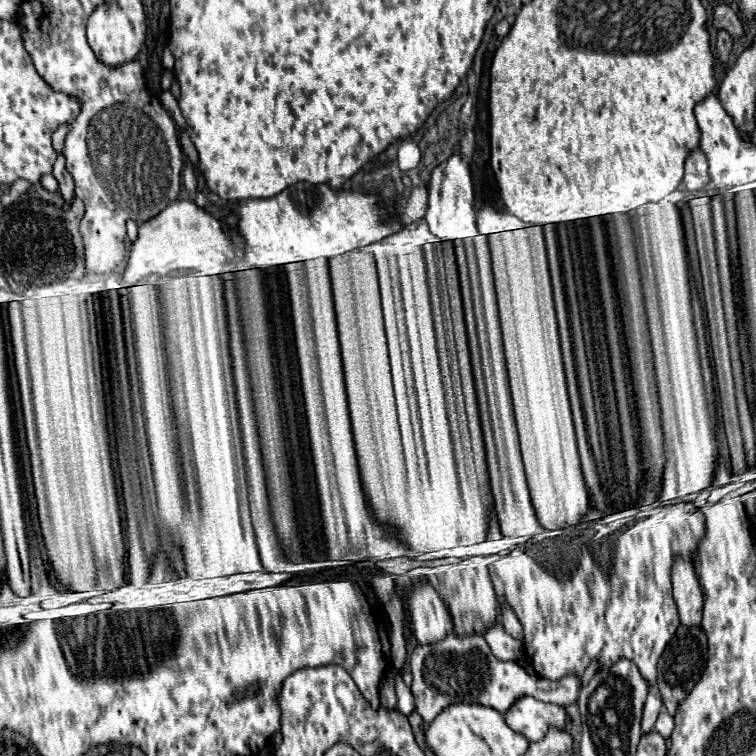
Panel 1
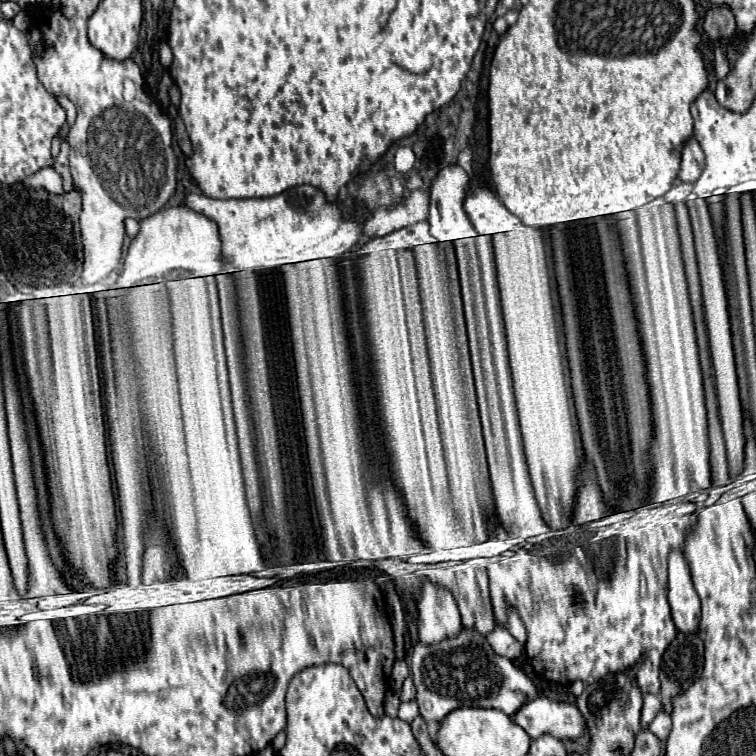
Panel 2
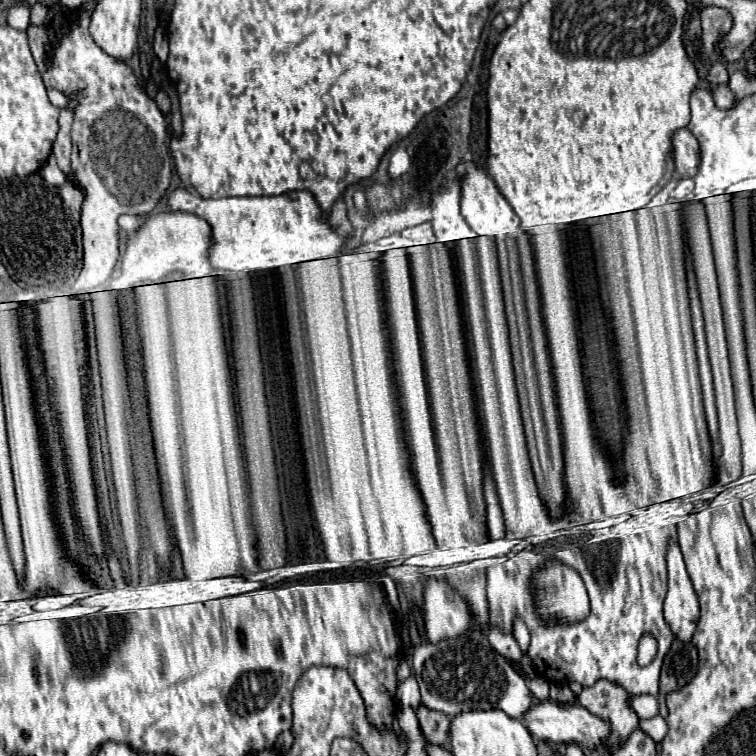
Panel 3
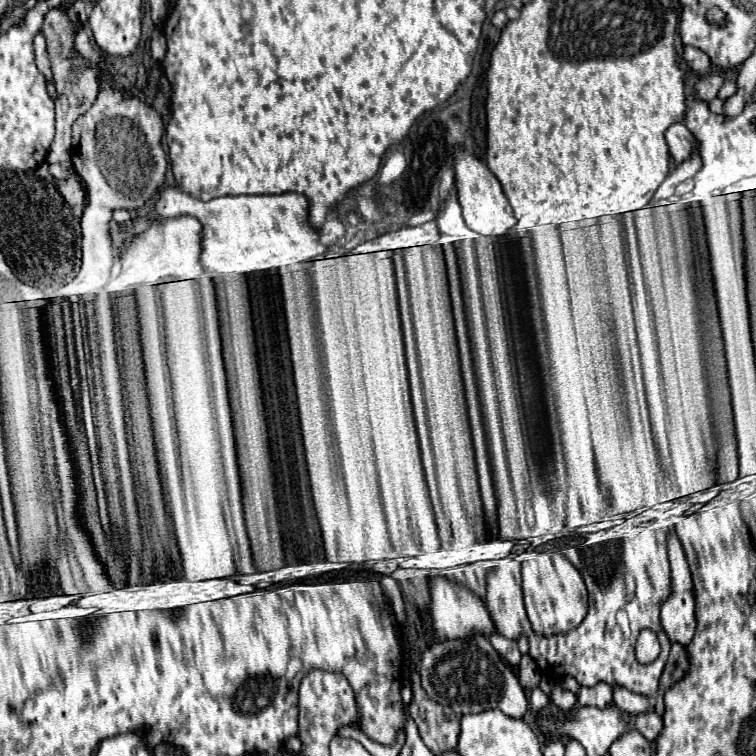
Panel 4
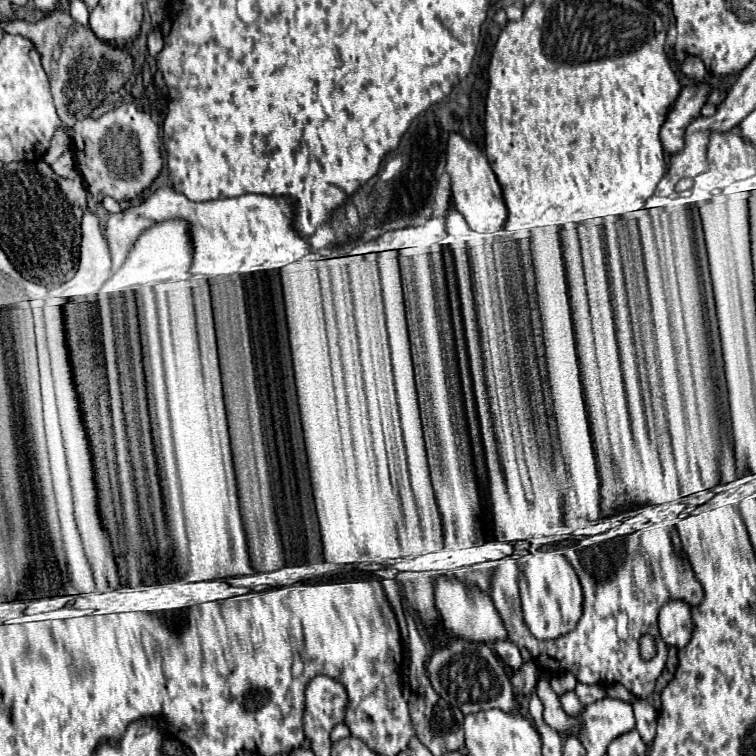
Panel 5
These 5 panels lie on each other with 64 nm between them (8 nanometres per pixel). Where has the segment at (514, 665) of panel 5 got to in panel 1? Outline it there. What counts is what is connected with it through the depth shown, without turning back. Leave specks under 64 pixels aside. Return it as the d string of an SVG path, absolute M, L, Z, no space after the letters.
M494 624L492 628L488 628L484 638L498 660L510 660L510 654L522 654L522 642L512 638L502 624Z

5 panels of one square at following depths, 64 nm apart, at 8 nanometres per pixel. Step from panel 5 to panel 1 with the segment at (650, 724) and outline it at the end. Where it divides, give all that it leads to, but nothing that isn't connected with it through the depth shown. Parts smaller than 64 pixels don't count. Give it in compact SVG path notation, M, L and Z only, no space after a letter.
M662 710L656 720L656 732L660 732L664 738L668 738L672 734L672 730L674 730L674 718L666 710Z

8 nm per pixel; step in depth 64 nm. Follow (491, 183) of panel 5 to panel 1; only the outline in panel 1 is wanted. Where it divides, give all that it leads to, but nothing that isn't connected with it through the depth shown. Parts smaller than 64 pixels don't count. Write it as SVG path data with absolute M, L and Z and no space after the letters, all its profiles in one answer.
M482 206L478 212L478 232L488 236L492 232L504 232L504 230L516 230L516 228L524 228L526 224L522 220L518 220L516 216L508 214L508 212L498 212L492 206Z

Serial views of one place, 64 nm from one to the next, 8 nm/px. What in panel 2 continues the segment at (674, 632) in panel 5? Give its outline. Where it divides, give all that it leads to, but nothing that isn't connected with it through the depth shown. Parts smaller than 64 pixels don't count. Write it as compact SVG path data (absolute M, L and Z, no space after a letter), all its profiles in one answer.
M672 550L668 558L668 602L672 608L674 624L680 632L694 632L700 624L700 598L696 596L688 562L680 550Z

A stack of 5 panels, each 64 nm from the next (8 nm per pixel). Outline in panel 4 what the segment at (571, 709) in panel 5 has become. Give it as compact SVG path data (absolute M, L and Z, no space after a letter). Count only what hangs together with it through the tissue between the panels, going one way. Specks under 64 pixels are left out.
M554 686L552 688L552 702L558 708L574 708L576 706L576 696L568 690L564 690L562 686Z

